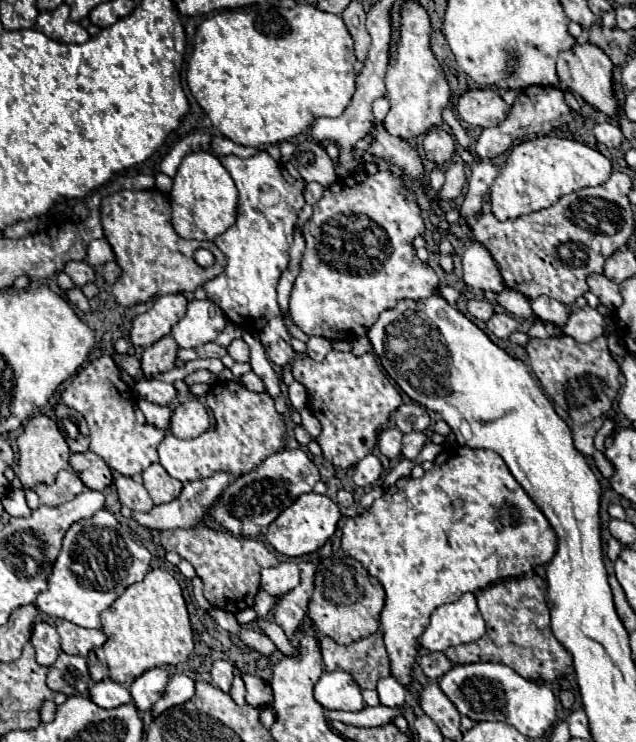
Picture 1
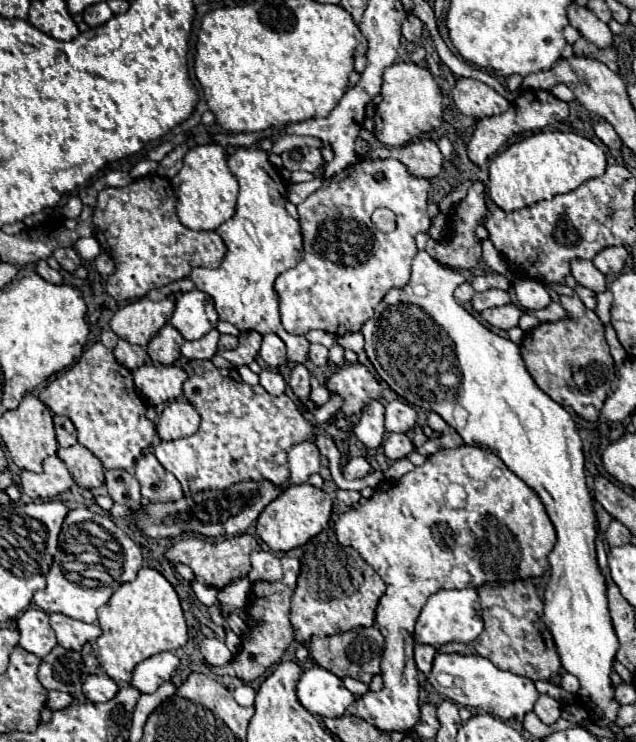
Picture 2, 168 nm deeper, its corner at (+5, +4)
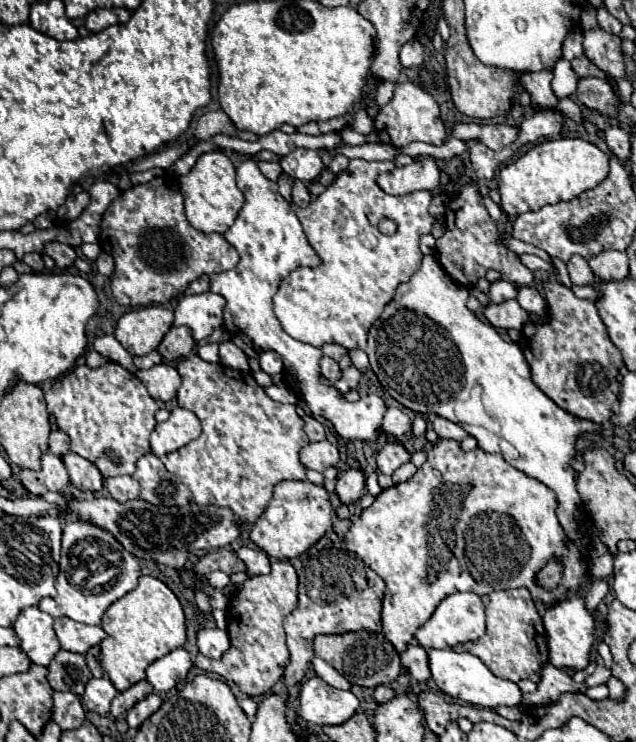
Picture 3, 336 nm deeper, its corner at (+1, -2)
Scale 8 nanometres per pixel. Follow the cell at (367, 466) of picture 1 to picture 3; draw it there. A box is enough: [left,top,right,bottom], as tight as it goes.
[336,468,364,506]

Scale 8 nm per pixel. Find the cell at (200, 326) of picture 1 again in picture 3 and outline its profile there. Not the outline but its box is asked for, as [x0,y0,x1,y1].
[174,292,226,342]

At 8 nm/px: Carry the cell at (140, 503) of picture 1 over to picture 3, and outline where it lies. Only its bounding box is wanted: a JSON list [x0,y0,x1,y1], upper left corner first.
[106,476,140,502]

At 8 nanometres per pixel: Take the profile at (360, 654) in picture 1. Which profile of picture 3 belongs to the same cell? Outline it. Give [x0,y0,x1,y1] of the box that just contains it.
[314,630,400,688]

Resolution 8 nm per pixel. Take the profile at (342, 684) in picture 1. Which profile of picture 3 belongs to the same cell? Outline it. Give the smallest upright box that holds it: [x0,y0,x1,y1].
[298,676,360,724]

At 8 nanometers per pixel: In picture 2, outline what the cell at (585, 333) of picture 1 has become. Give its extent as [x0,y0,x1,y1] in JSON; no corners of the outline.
[530,296,570,322]

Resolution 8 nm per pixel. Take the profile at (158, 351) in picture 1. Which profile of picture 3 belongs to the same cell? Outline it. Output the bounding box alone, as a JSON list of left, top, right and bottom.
[158,326,196,362]

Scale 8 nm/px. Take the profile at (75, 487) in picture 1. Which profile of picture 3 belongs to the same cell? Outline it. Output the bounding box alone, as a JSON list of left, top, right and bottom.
[20,452,68,496]

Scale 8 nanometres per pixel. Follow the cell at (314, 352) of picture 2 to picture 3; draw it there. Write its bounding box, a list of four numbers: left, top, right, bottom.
[320,356,342,382]

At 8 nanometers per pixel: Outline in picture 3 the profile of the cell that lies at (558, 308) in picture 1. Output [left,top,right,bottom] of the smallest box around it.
[516,286,546,316]

